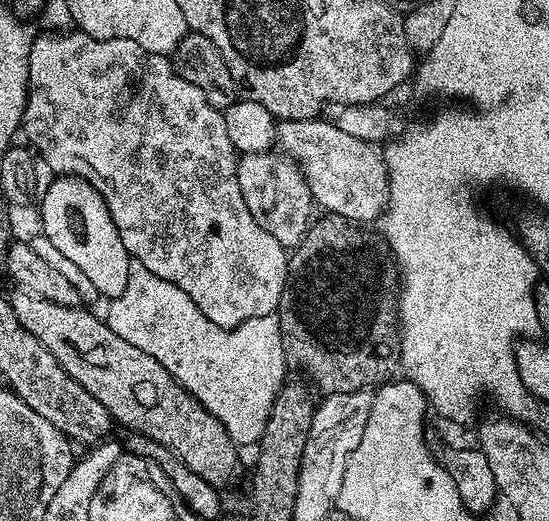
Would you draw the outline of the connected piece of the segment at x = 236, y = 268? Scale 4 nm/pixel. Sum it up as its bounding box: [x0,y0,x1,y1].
[21,32,289,328]

